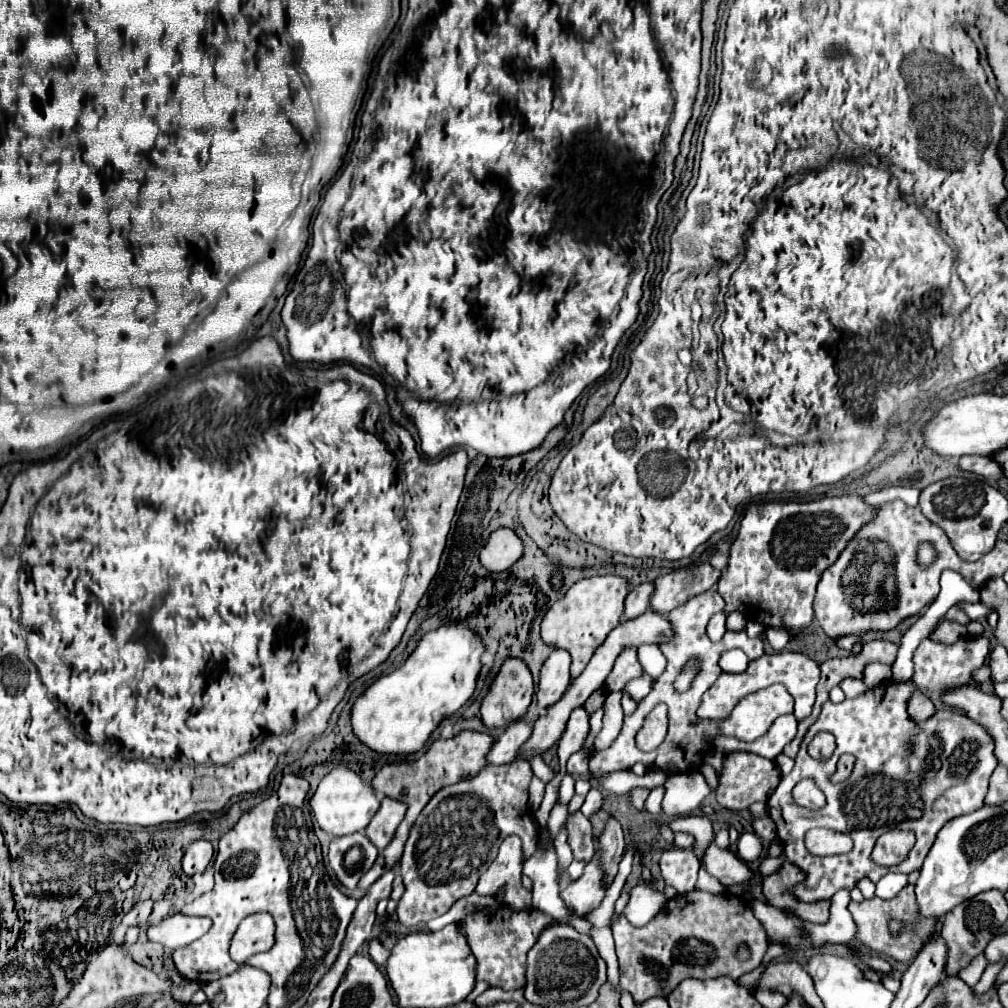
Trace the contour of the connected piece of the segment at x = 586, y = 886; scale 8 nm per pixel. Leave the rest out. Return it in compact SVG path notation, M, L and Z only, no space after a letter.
M595 841L595 845L597 845L597 851L593 859L585 865L583 875L571 881L561 891L561 897L569 907L569 911L579 917L597 909L607 893L607 889L603 889L603 871L599 869L599 841Z

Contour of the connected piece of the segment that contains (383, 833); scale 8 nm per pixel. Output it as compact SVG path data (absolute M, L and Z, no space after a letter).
M383 799L379 811L375 813L375 817L371 819L371 823L365 827L365 835L367 839L381 851L387 847L387 843L393 839L395 829L399 827L403 815L405 815L407 805L401 801L393 801L393 799Z

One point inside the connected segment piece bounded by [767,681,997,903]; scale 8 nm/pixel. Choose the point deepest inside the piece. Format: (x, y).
(875, 728)

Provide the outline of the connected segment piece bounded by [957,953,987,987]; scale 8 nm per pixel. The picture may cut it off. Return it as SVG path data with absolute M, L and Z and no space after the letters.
M981 953L981 955L977 955L969 965L965 965L965 967L957 973L957 977L959 977L961 981L965 981L969 987L975 987L975 985L979 983L979 979L981 979L985 967L987 967L987 957L983 957L983 953Z

